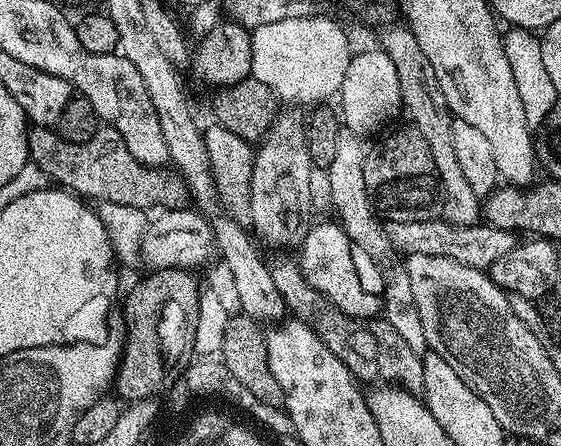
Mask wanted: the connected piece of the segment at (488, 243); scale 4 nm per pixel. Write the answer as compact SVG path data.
M439 218L424 222L387 223L385 229L392 246L400 254L406 256L432 254L436 258L450 258L464 266L483 270L488 270L492 266L492 262L496 262L496 258L504 258L520 243L519 237L514 232L503 228L492 228L485 222L459 228L457 224L450 224L446 219Z

